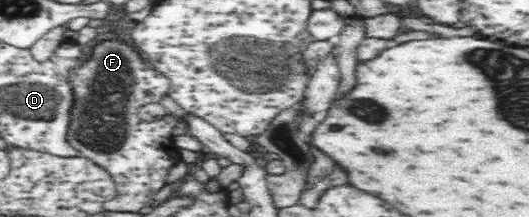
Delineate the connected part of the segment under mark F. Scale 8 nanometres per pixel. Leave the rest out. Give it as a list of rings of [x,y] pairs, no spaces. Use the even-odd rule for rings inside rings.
[[[105,39],[99,41],[92,49],[91,61],[83,65],[83,69],[71,71],[70,83],[75,89],[75,105],[71,111],[71,123],[67,133],[68,142],[87,159],[93,160],[99,167],[117,181],[117,187],[123,183],[143,183],[149,189],[159,191],[164,183],[181,170],[181,158],[172,138],[179,127],[177,118],[171,113],[155,121],[145,121],[137,116],[138,109],[147,103],[159,103],[167,95],[170,81],[149,69],[134,48],[121,39]]]

